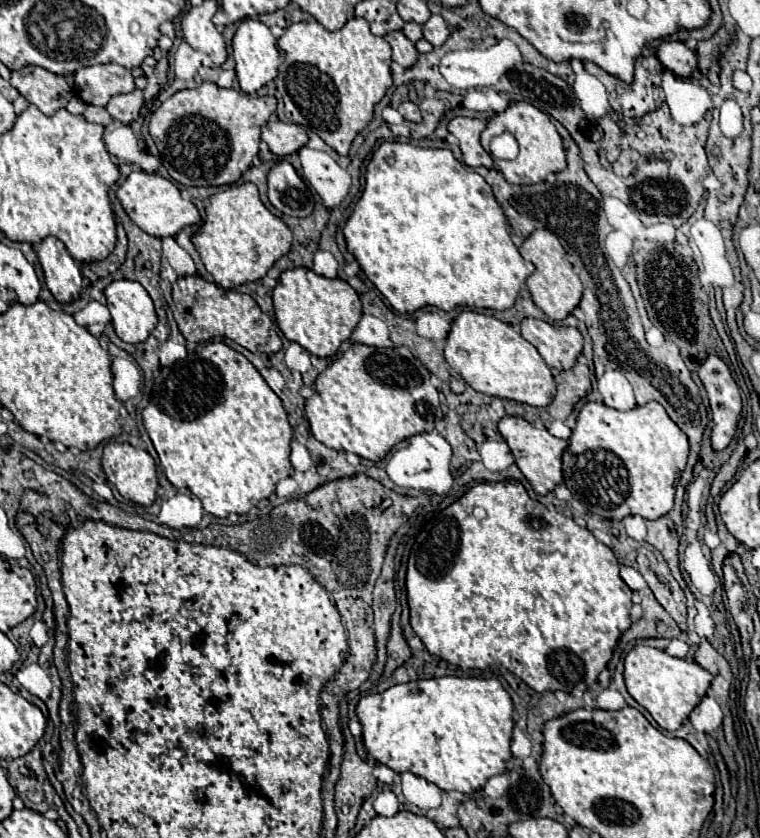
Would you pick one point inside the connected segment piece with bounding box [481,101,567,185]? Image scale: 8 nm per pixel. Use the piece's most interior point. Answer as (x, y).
(540, 149)

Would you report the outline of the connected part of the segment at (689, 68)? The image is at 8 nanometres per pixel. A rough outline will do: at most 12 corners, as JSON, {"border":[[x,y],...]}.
{"border":[[663,41],[657,57],[665,69],[689,77],[697,55],[681,41]]}

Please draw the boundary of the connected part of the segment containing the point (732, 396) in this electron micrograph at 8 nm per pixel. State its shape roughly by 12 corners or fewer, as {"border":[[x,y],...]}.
{"border":[[717,355],[699,365],[713,413],[713,449],[735,435],[739,387]]}

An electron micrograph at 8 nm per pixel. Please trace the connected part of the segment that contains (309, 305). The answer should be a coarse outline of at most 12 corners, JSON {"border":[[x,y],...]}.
{"border":[[305,267],[273,289],[277,327],[333,357],[361,319],[347,281]]}

